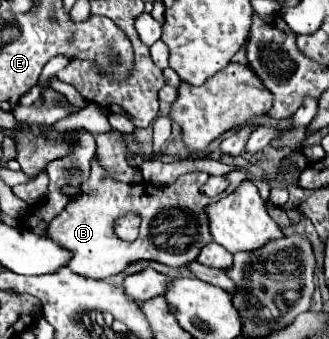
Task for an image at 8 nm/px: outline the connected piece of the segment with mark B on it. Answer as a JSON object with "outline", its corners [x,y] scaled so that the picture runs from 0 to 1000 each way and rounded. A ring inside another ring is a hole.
{"outline":[[[295,469],[277,475],[277,522],[271,522],[271,569],[246,575],[234,593],[210,599],[198,622],[155,652],[143,670],[143,699],[191,723],[222,746],[222,764],[210,776],[210,794],[222,794],[240,811],[277,817],[277,823],[319,823],[356,805],[374,805],[398,776],[410,770],[477,770],[532,794],[568,788],[581,770],[605,758],[605,735],[617,723],[641,717],[641,687],[635,687],[635,652],[629,652],[629,605],[666,593],[669,584],[708,569],[739,534],[775,540],[787,558],[799,593],[818,581],[818,528],[769,516],[769,510],[739,510],[739,504],[708,504],[696,510],[702,546],[660,581],[635,587],[605,569],[605,552],[629,534],[629,510],[611,504],[581,504],[550,516],[532,540],[477,552],[477,546],[435,546],[435,540],[362,540],[343,528],[313,522],[319,504],[301,493]],[[374,622],[422,622],[429,634],[429,670],[422,670],[422,699],[404,717],[368,711],[343,664],[356,640]]]}

